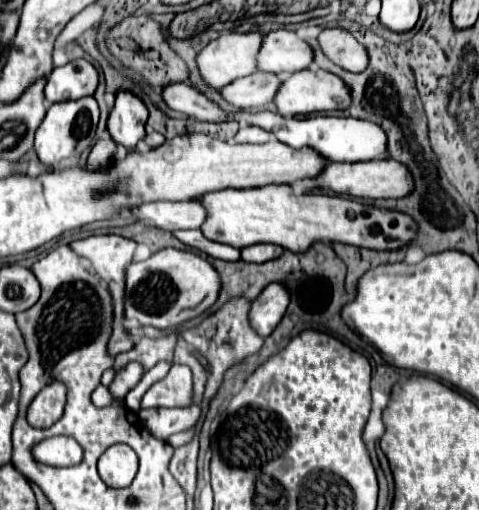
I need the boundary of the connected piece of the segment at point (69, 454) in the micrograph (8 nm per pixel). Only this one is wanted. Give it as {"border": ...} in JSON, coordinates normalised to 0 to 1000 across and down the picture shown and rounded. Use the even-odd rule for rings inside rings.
{"border":[[[123,853],[86,863],[69,875],[69,898],[106,914],[152,914],[169,902],[173,882],[148,855]]]}

